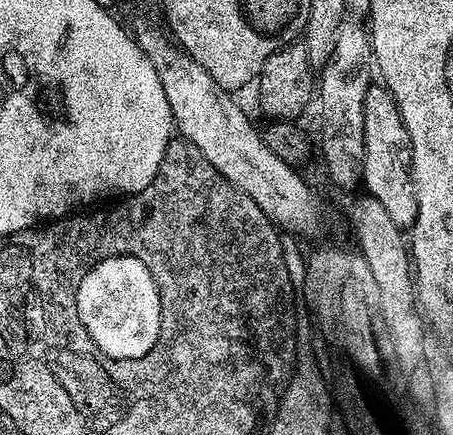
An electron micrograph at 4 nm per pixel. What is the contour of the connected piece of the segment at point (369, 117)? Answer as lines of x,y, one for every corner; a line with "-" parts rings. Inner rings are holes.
383,84
370,85
363,100
363,140
365,154
361,157
361,178
364,189
387,211
387,216
402,228
412,227
417,219
417,197
413,187
411,148
403,116
397,101

